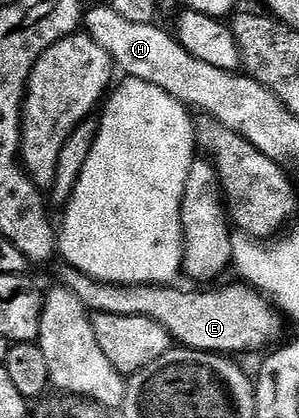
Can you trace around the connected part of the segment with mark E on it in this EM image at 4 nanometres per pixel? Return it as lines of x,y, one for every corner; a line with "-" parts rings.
63,264
61,268
57,279
60,285
72,295
78,296
80,303
85,305
91,314
147,317
160,323
160,327
168,331
171,342
177,343
183,349
219,355
238,355
234,353
254,353
257,349
266,351
283,340
283,314
279,313
258,290
244,283
226,285
215,293
181,293
180,290
174,289
178,287
108,285
103,281
92,280
70,265

